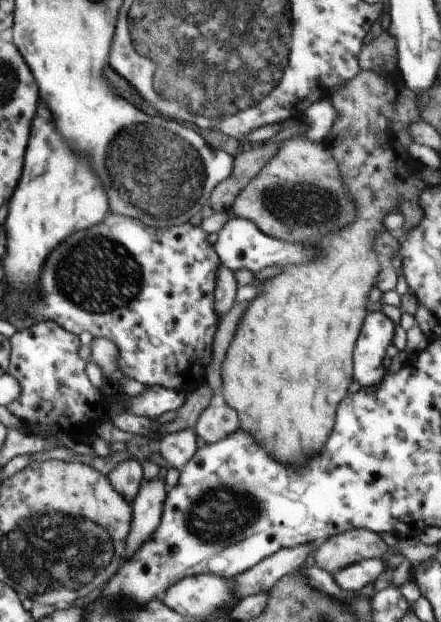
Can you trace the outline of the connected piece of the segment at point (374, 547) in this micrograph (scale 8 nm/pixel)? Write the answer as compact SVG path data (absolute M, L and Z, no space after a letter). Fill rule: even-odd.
M352 529L318 543L312 554L319 567L335 573L363 560L381 559L389 548L378 533Z

